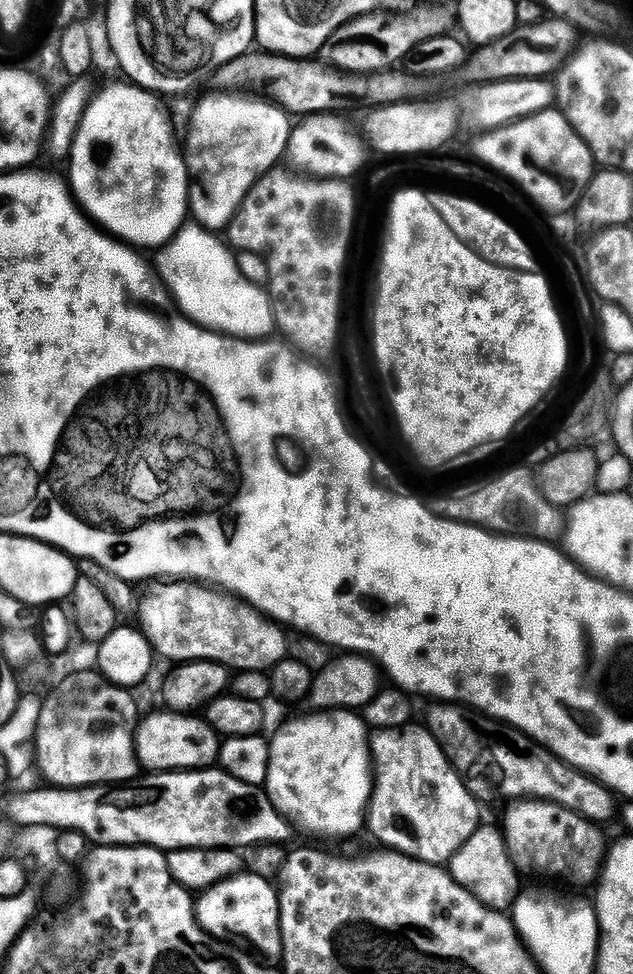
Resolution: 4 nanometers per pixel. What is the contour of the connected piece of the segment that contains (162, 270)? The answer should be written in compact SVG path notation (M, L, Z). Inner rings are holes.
M185 223L184 227L155 253L155 256L157 255L156 264L154 260L155 271L163 280L164 287L170 293L175 307L177 304L180 307L177 309L193 324L207 328L209 332L219 332L229 338L260 342L265 337L271 336L276 328L276 316L272 313L272 297L261 285L246 282L242 270L238 270L233 249L220 239L217 233L209 232L201 224Z

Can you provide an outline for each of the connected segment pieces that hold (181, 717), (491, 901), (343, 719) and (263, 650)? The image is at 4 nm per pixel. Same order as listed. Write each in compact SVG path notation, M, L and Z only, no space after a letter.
M159 710L153 716L139 721L135 729L136 759L149 773L187 772L211 768L219 761L221 737L208 724L207 719L196 714L179 714Z
M481 826L464 845L457 850L450 861L450 871L454 882L462 886L478 902L491 908L493 912L507 913L521 895L521 877L518 875L499 827Z
M316 710L313 716L300 716L289 724L284 724L276 732L276 737L271 737L268 749L270 750L270 770L268 771L268 783L266 791L270 802L278 810L293 829L301 828L312 836L352 836L359 828L363 829L368 815L368 805L372 802L372 790L374 787L374 765L372 763L372 749L370 747L370 729L363 719L352 710Z
M156 582L149 588L152 589L138 600L138 627L159 659L161 656L164 660L176 660L172 662L209 660L222 664L229 670L268 672L289 655L288 640L284 637L285 629L264 613L257 612L251 604L231 594L200 582Z

